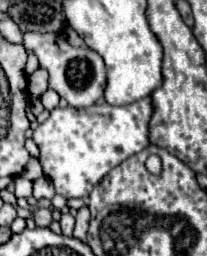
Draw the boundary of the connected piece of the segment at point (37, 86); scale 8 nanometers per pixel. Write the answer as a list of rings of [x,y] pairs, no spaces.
[[[42,68],[30,76],[30,80],[28,80],[28,90],[30,90],[30,94],[36,96],[36,98],[40,98],[40,96],[48,90],[48,74],[46,74]]]

